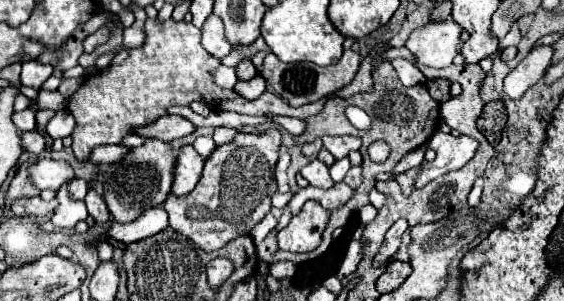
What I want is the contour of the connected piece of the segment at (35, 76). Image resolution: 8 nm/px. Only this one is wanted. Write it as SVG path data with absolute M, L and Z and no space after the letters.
M36 60L34 62L26 62L22 64L22 86L30 86L34 90L40 90L42 84L50 78L50 74L54 72L52 66L44 66L44 64L38 64Z

